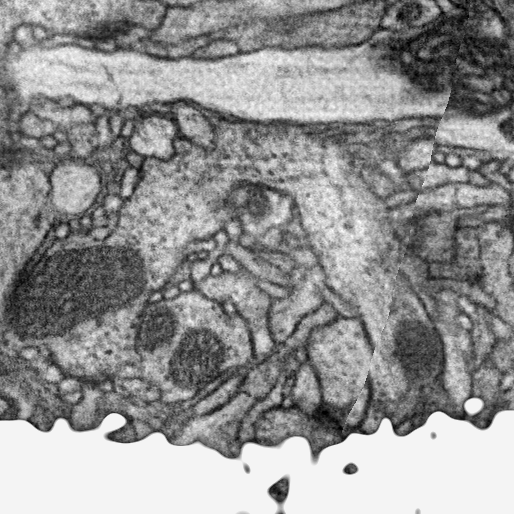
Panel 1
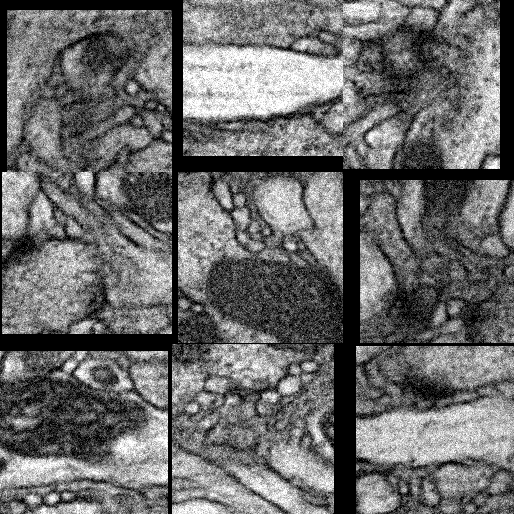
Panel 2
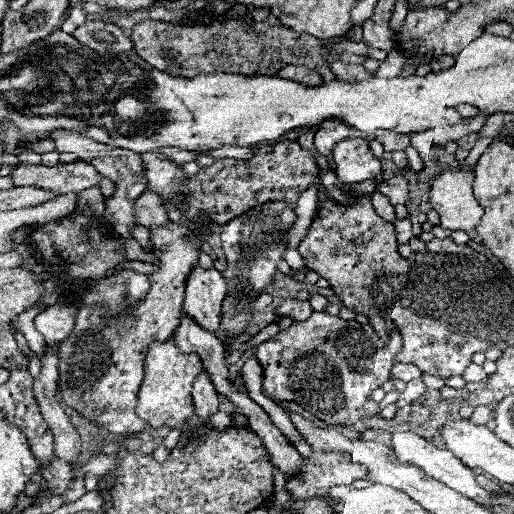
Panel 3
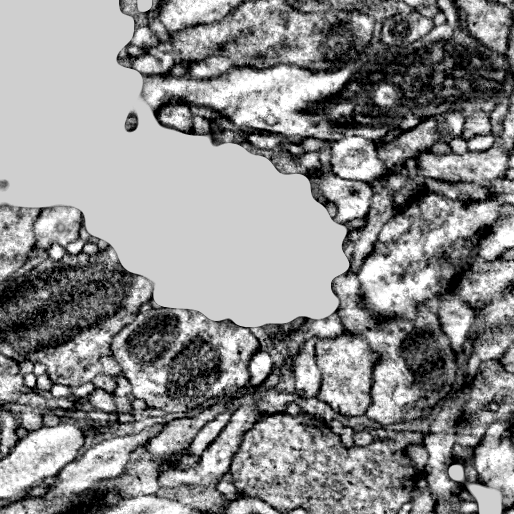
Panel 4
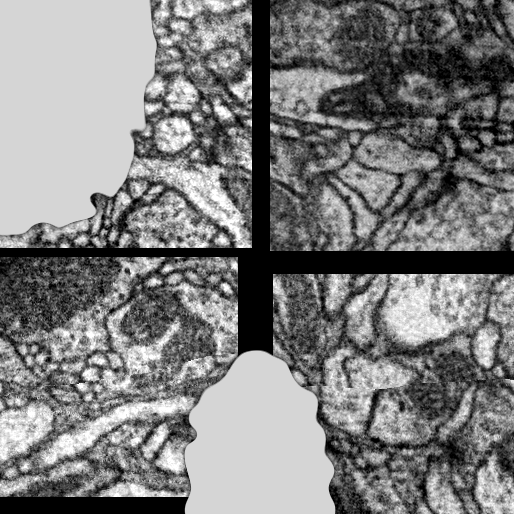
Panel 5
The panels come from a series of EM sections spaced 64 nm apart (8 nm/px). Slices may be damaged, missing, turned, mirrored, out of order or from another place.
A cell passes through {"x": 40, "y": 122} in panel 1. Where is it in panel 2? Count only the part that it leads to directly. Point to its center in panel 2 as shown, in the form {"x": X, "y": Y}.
{"x": 503, "y": 481}

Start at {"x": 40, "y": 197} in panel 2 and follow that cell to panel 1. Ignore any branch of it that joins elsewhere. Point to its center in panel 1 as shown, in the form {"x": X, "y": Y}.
{"x": 305, "y": 394}

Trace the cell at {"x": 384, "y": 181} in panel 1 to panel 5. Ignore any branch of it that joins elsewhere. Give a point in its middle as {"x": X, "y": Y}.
{"x": 377, "y": 188}

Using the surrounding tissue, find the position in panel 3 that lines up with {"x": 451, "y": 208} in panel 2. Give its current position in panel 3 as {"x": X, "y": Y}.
{"x": 88, "y": 382}

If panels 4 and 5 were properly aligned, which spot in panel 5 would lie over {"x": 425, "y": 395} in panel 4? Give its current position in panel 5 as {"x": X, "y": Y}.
{"x": 425, "y": 414}

